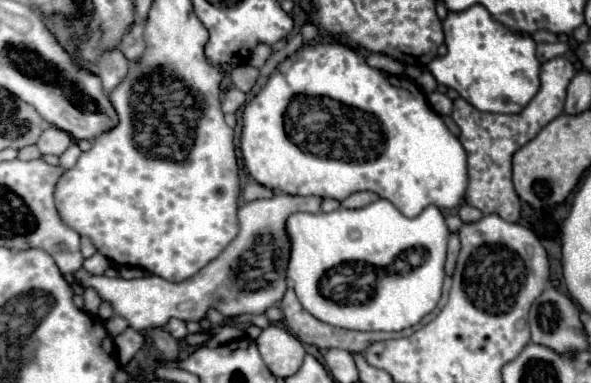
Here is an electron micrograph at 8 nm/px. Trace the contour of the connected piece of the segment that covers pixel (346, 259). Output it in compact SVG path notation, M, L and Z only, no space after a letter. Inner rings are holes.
M376 200L358 210L338 208L328 214L298 212L288 218L286 230L290 236L288 280L292 280L300 304L326 324L348 330L400 332L418 324L440 300L450 230L436 206L428 206L416 218L402 216L388 200ZM404 256L410 264L408 272L394 268ZM368 272L376 272L376 276L370 278Z

